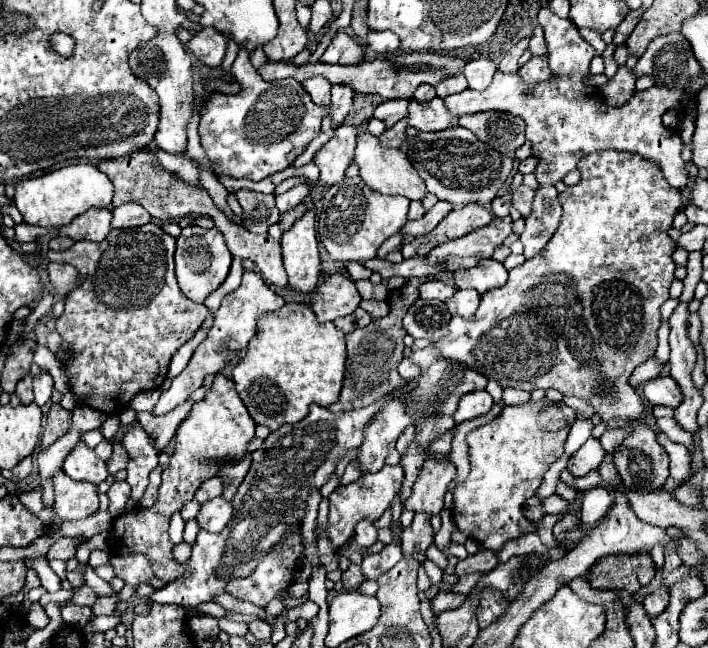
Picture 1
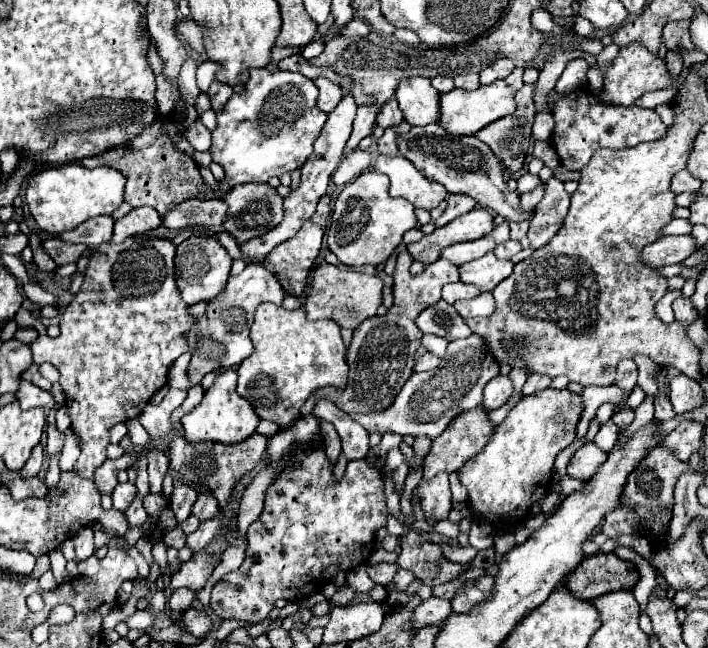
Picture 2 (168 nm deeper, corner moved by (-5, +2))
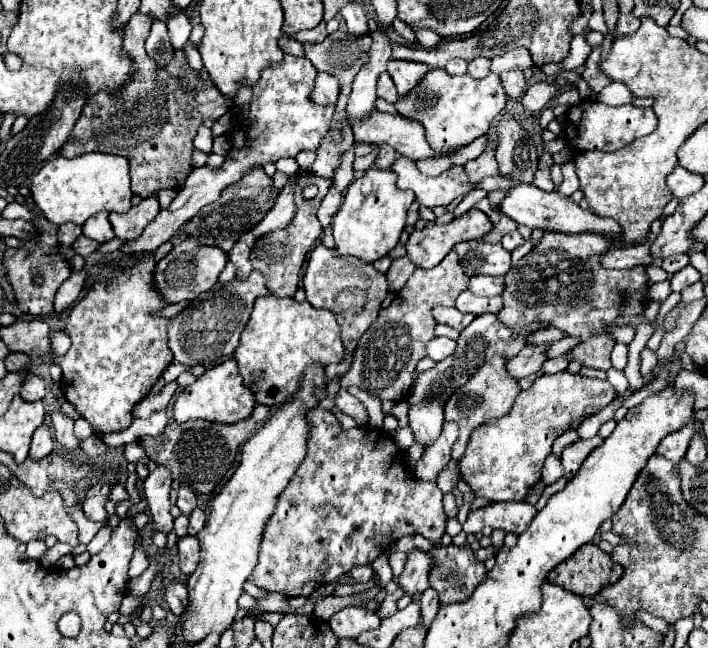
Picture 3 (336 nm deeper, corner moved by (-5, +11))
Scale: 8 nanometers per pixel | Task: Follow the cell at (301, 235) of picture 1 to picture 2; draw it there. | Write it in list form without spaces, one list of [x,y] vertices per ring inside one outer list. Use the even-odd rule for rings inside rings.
[[[327,195],[321,197],[319,203],[317,203],[315,215],[297,231],[297,235],[291,237],[291,239],[287,239],[285,243],[281,243],[279,247],[275,247],[275,249],[267,255],[267,261],[271,263],[273,271],[279,275],[281,285],[283,285],[289,293],[293,293],[293,295],[297,295],[297,297],[303,295],[303,291],[305,291],[305,287],[307,287],[309,271],[311,271],[311,267],[313,267],[313,263],[315,263],[315,259],[317,259],[317,255],[319,255],[321,241],[323,241],[327,227],[327,215],[329,215],[329,211],[331,211],[329,203],[331,203],[331,199],[329,199]]]

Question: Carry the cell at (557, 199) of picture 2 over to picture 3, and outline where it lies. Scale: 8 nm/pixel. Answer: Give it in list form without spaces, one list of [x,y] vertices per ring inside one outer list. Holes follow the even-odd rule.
[[[567,160],[567,162],[561,166],[561,172],[563,172],[563,184],[561,184],[559,192],[561,192],[563,196],[571,196],[575,190],[579,190],[579,178],[577,178],[573,160]]]

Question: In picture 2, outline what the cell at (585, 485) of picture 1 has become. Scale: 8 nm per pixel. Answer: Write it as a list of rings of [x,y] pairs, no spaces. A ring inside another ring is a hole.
[[[565,475],[565,477],[561,479],[561,493],[563,493],[563,495],[569,495],[569,493],[577,491],[581,485],[583,485],[581,479],[573,479],[573,477]]]

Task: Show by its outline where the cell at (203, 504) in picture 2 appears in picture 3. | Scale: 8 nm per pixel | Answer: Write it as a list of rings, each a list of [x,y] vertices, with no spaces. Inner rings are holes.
[[[195,508],[189,514],[189,536],[197,536],[201,532],[201,528],[205,526],[205,518],[207,518],[207,514],[201,508]]]

